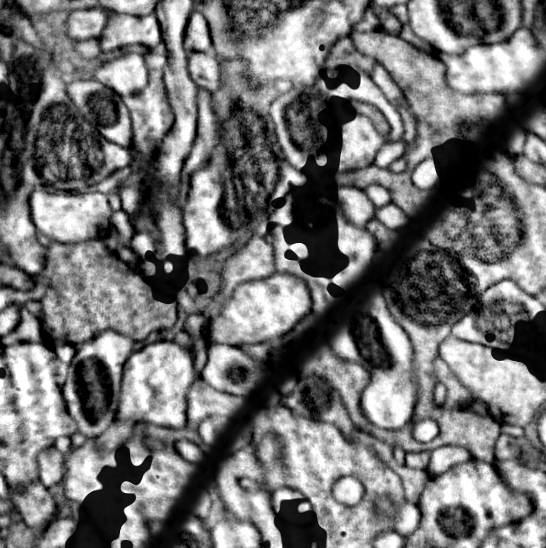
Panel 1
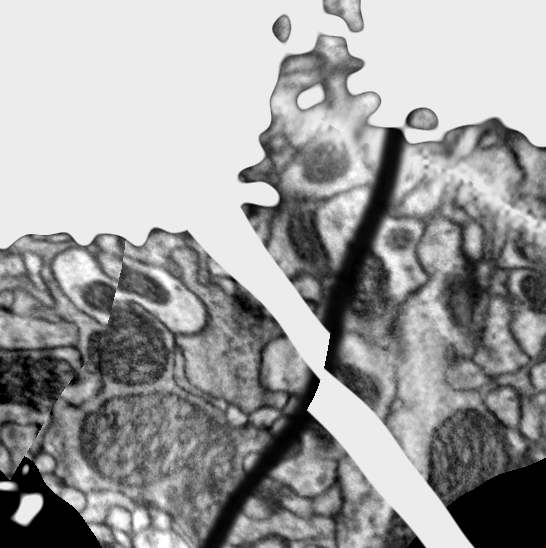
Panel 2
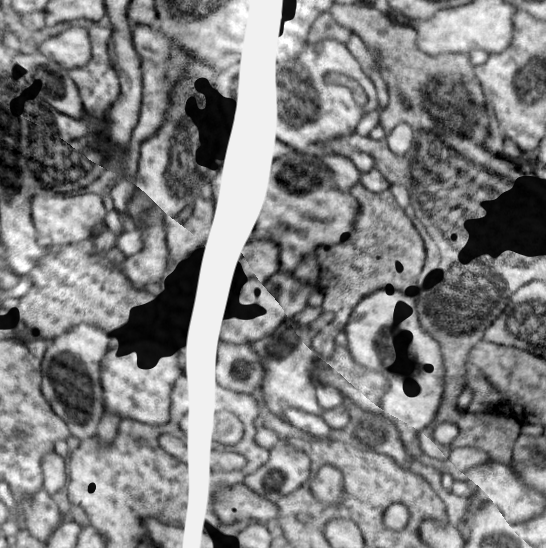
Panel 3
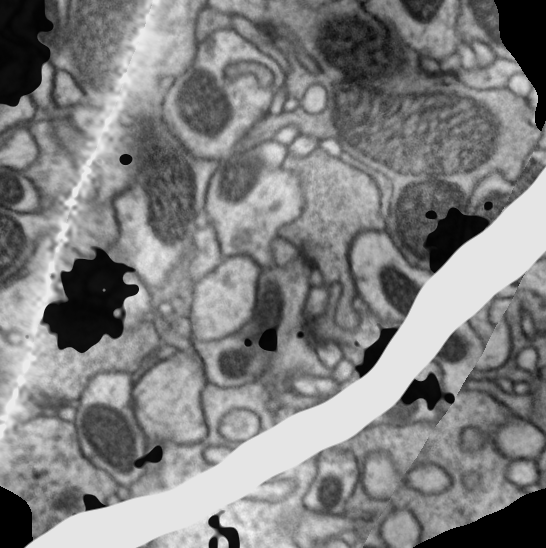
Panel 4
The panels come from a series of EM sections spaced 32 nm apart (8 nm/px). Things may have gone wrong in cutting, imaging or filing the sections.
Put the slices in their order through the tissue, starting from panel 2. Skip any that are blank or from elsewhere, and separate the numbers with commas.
2, 4, 3, 1

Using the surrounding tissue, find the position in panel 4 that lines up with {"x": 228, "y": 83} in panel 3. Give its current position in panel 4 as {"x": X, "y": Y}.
{"x": 174, "y": 108}

